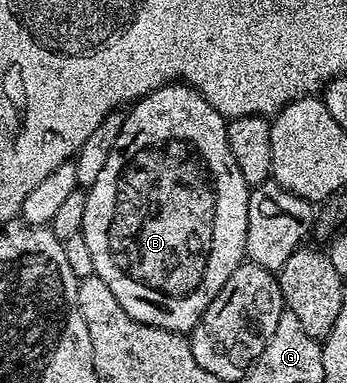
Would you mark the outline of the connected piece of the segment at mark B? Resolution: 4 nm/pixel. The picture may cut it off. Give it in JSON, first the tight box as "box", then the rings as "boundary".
{"box":[82,84,249,335],"boundary":[[[169,84],[139,98],[137,102],[131,103],[130,109],[124,114],[122,132],[118,132],[118,140],[114,140],[114,148],[110,148],[110,156],[106,156],[106,164],[102,164],[98,180],[94,180],[94,184],[86,190],[86,216],[82,233],[94,260],[95,277],[106,280],[106,285],[110,287],[110,292],[114,292],[118,304],[122,304],[122,308],[126,308],[126,312],[134,320],[150,324],[154,328],[191,335],[202,320],[206,308],[210,308],[214,296],[222,292],[226,280],[230,280],[233,272],[245,261],[249,193],[248,182],[242,172],[238,172],[238,164],[234,164],[234,156],[230,152],[228,122],[198,90],[187,84]]]}

